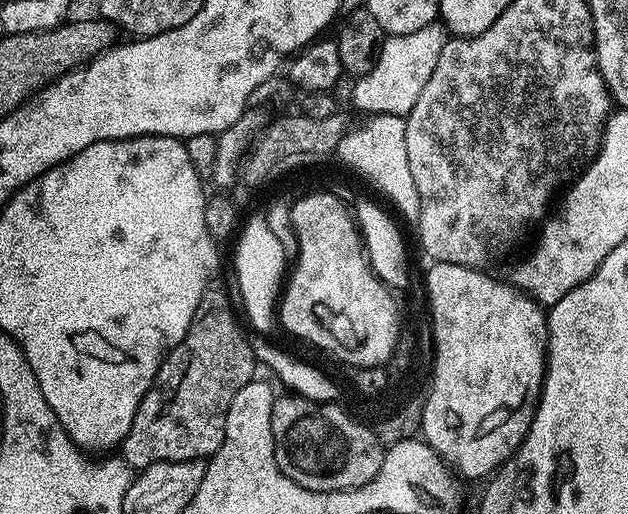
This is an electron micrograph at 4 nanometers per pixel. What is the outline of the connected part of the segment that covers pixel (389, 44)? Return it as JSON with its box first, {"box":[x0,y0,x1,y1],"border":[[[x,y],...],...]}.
{"box":[351,22,446,117],"border":[[[440,22],[422,26],[422,30],[414,30],[414,34],[388,36],[380,47],[374,70],[356,80],[351,107],[362,108],[370,112],[368,114],[407,117],[414,102],[418,102],[418,94],[422,94],[422,86],[430,82],[434,66],[438,66],[445,39],[446,29]]]}

